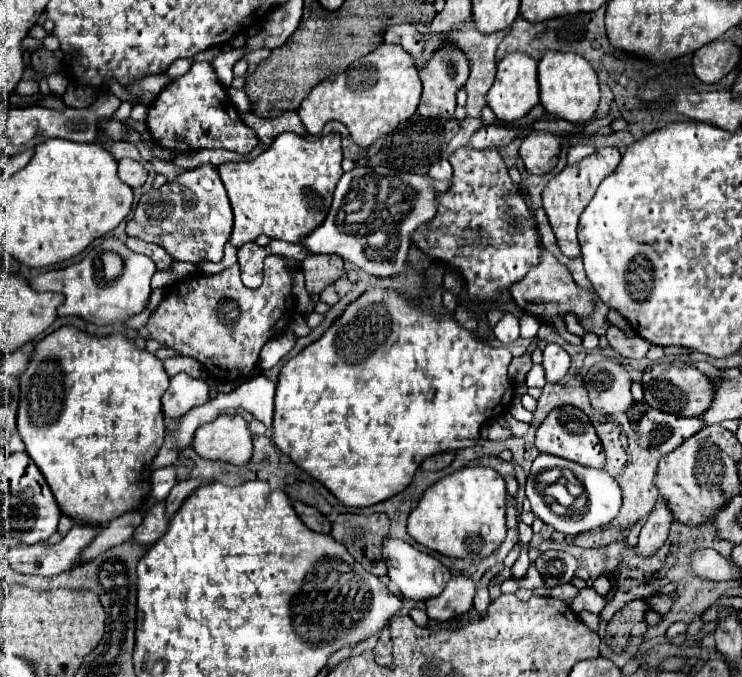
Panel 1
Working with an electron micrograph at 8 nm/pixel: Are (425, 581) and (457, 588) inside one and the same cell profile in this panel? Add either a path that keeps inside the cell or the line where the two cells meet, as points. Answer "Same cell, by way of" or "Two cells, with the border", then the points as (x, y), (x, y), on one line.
Two cells, with the border (422, 603), (425, 600), (428, 600), (429, 598), (440, 596), (441, 592), (445, 589), (445, 586), (449, 583), (449, 580), (452, 578), (453, 574)

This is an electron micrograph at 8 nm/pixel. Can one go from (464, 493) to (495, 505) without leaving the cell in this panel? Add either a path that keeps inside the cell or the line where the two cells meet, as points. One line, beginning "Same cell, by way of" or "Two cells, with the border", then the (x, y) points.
Same cell, by way of (481, 493)

